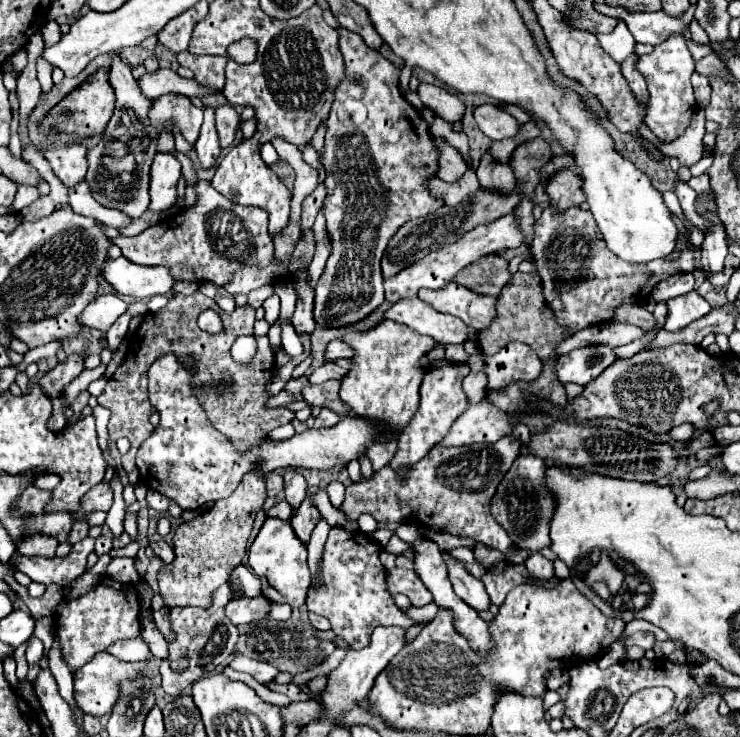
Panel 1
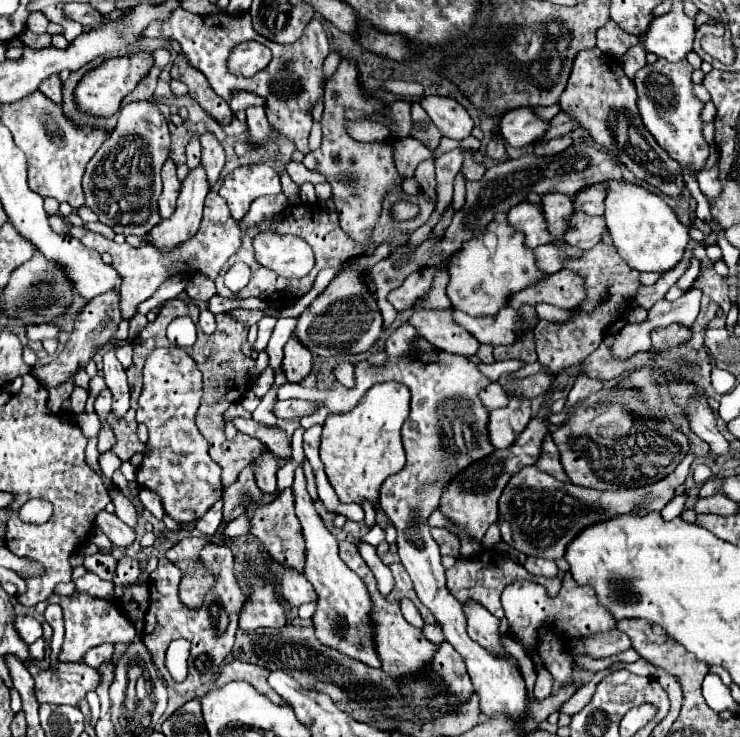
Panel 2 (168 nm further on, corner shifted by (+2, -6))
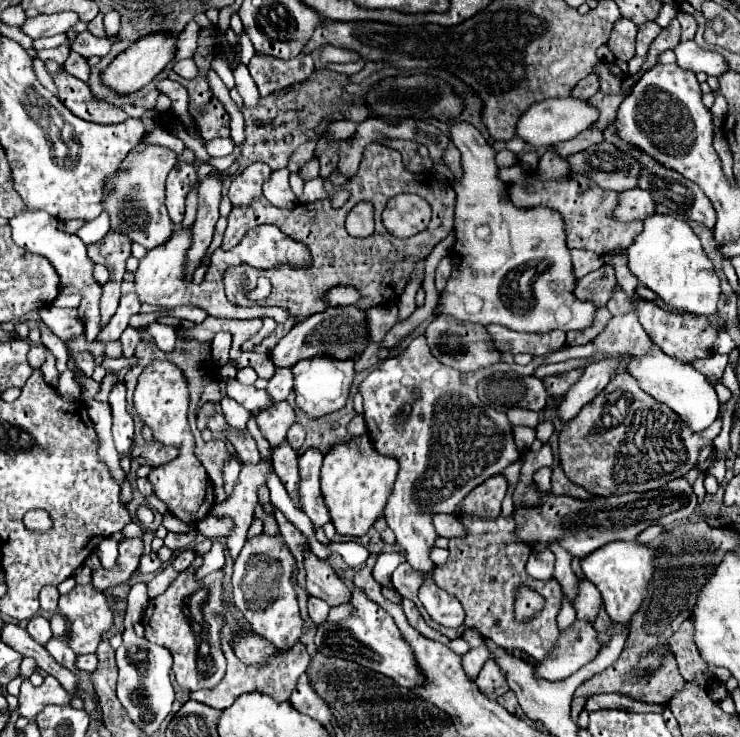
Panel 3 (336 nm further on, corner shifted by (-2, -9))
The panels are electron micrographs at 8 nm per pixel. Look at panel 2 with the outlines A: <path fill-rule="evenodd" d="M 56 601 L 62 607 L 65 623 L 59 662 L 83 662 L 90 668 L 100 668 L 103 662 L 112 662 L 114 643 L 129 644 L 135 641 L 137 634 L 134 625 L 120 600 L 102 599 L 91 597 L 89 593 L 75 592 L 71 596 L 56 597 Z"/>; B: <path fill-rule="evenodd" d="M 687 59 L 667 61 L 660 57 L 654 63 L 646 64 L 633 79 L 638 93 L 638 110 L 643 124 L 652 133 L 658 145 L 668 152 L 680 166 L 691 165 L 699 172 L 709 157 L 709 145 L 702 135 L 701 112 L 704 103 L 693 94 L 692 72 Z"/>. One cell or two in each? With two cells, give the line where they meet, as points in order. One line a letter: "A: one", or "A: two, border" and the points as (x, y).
A: two, border (112, 644), (106, 642), (93, 646), (85, 654), (83, 662)
B: one

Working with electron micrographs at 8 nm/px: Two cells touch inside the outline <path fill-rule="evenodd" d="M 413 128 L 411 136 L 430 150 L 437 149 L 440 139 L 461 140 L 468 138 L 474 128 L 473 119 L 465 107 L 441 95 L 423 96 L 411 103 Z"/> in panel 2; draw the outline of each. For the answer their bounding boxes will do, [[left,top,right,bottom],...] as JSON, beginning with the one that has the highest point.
[[419,95,474,140],[411,101,442,150]]

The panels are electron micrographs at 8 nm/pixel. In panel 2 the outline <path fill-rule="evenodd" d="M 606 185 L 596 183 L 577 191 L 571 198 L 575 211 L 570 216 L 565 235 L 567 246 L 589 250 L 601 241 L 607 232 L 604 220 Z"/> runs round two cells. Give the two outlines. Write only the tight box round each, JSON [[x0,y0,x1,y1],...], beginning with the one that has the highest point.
[[571,182,605,216],[565,210,606,250]]

